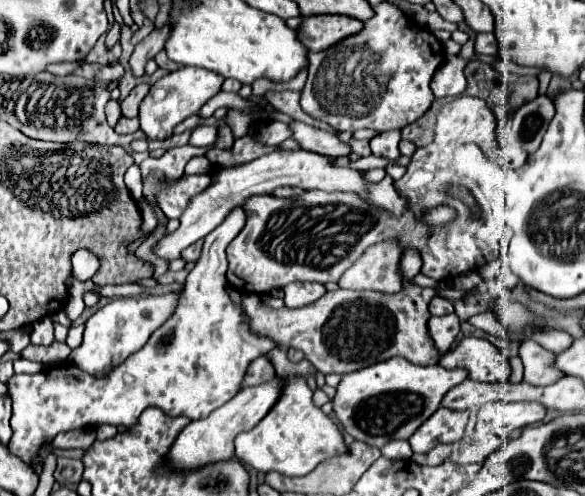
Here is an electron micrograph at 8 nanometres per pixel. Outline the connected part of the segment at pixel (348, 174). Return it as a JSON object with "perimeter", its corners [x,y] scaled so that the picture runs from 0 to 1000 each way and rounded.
{"perimeter":[[[518,300],[467,304],[467,308],[456,308],[443,321],[432,321],[426,329],[378,341],[368,369],[326,401],[326,409],[320,413],[320,421],[309,433],[306,462],[299,470],[279,474],[262,494],[262,510],[282,526],[303,522],[316,498],[323,498],[326,490],[347,482],[357,466],[364,466],[398,417],[415,413],[429,393],[467,389],[467,381],[487,377],[487,373],[518,377],[521,385],[525,381],[545,381],[545,385],[559,385],[559,389],[569,389],[569,385],[607,389],[617,401],[627,401],[638,417],[655,421],[665,438],[685,438],[699,425],[696,401],[689,401],[682,393],[682,385],[675,385],[675,365],[665,353],[648,369],[634,369],[624,361],[621,345],[573,333],[569,321],[559,313],[545,313],[545,308],[532,308],[532,304],[518,304]]]}

